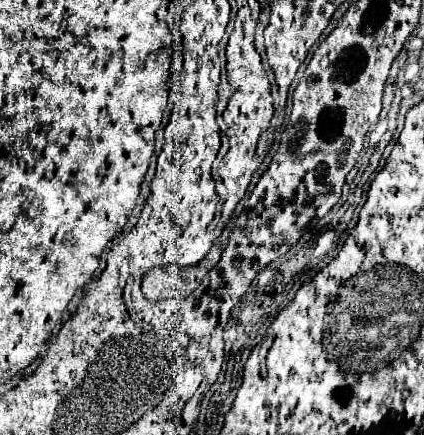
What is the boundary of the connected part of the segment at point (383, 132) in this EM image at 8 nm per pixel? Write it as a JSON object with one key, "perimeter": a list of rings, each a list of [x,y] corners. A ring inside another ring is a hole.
{"perimeter":[[[395,92],[392,103],[388,102],[388,108],[386,108],[386,110],[384,110],[384,106],[382,106],[378,123],[375,124],[373,129],[367,135],[365,143],[367,148],[365,148],[365,150],[370,150],[371,156],[369,164],[366,167],[368,170],[362,174],[362,178],[364,178],[366,182],[368,182],[370,176],[375,173],[386,146],[396,134],[397,118],[401,101],[401,92]]]}

